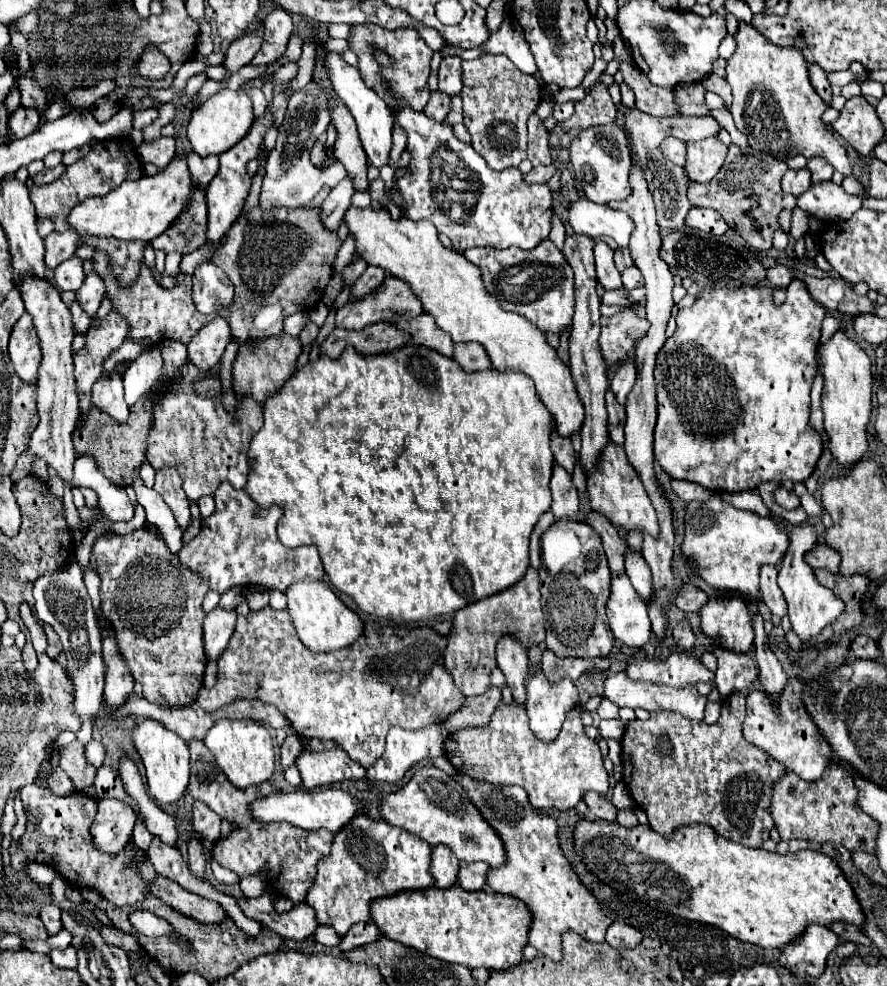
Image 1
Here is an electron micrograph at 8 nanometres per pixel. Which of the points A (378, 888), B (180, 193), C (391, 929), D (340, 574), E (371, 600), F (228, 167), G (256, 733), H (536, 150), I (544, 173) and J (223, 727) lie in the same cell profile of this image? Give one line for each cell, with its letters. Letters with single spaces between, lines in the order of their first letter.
A
B
C
D E
F
G J
H
I

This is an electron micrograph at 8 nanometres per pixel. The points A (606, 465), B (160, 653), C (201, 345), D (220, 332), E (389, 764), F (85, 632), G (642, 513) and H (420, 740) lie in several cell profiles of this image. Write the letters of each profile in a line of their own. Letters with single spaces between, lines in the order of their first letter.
A G
B
C D
E H
F

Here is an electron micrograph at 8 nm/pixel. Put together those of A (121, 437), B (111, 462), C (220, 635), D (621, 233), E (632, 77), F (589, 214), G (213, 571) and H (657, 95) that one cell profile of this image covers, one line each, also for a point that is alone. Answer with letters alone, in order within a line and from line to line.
A B
C
D F
E H
G

